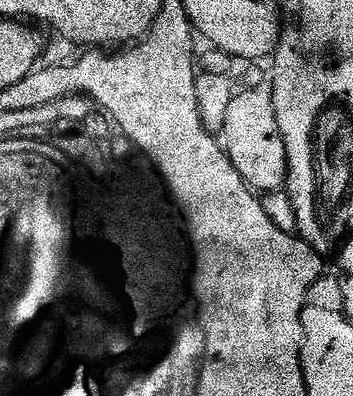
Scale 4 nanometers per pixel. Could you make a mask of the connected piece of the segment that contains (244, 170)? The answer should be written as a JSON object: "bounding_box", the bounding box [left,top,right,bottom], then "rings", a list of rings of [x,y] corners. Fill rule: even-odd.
{"bounding_box":[220,90,286,193],"rings":[[[239,90],[228,113],[224,116],[224,125],[220,132],[222,150],[232,161],[236,173],[255,193],[280,191],[286,185],[286,150],[280,125],[276,121],[274,96],[269,90]]]}

